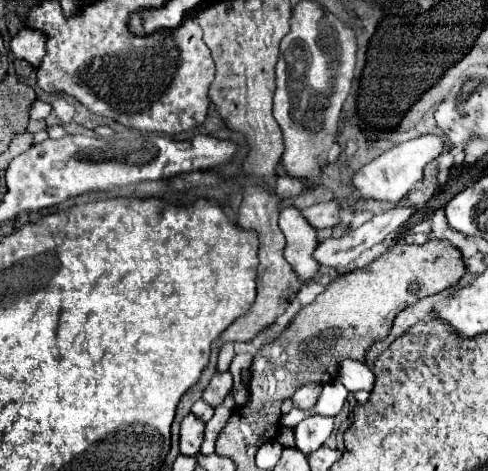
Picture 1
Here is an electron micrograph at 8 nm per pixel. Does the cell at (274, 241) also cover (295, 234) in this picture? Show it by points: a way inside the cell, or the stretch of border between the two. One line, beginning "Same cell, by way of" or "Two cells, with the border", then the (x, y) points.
Two cells, with the border (279, 212), (278, 227), (286, 240), (284, 257), (292, 265), (293, 272), (296, 272), (297, 276), (304, 283)

